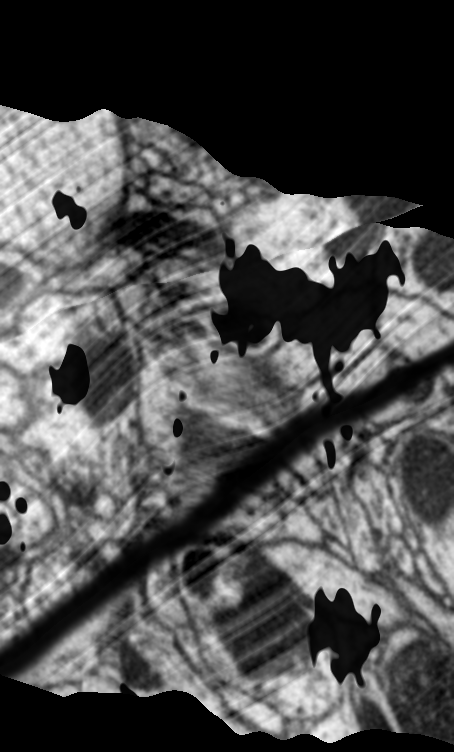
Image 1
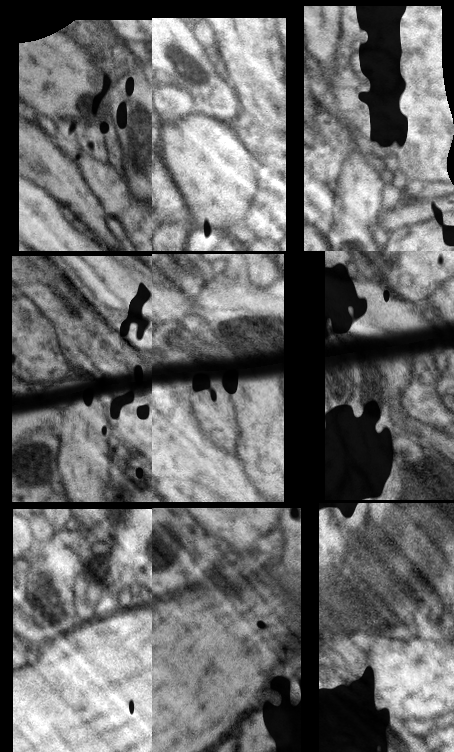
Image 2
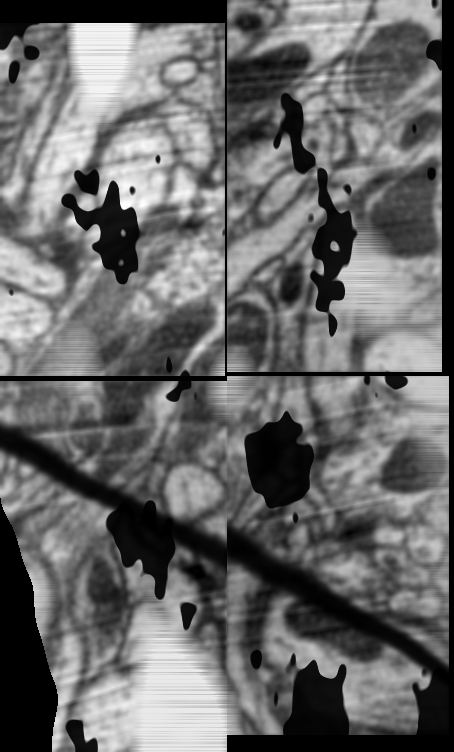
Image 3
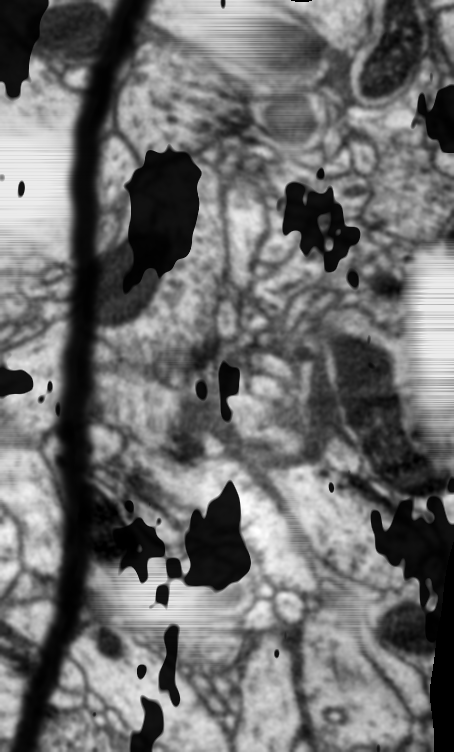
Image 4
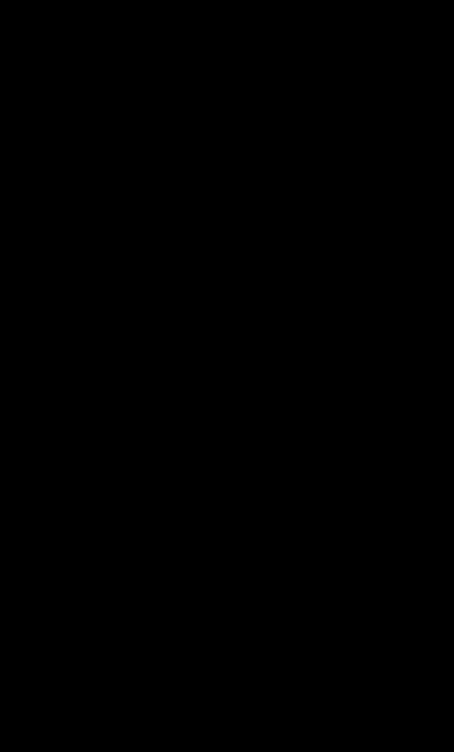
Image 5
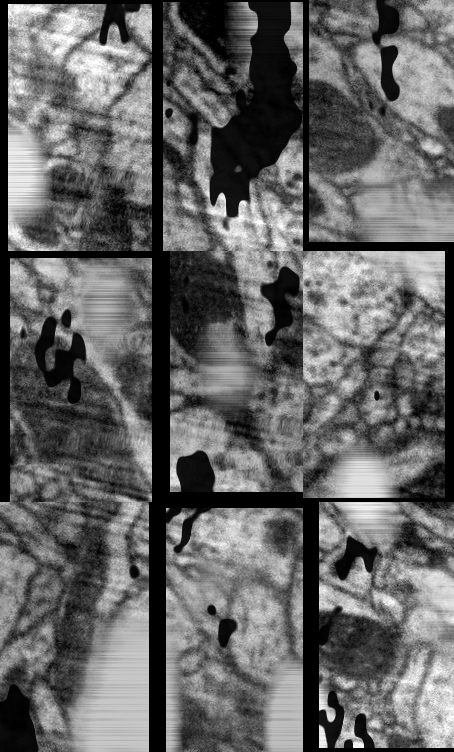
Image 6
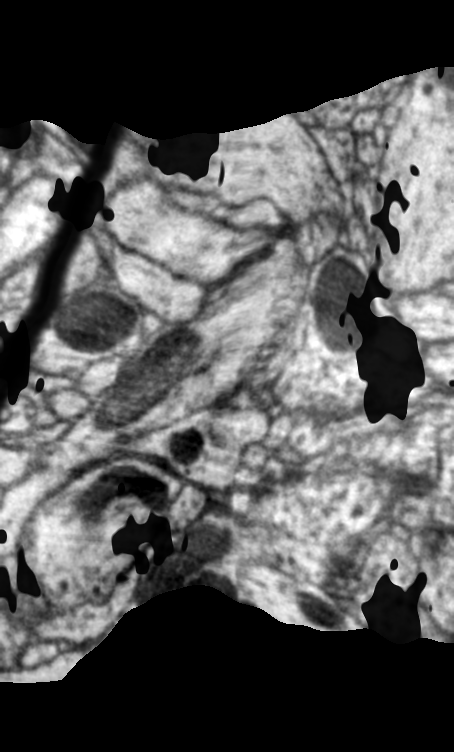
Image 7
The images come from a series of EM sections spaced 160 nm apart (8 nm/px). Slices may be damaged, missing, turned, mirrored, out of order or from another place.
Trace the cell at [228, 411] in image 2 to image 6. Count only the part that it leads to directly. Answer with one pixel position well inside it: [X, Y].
[240, 536]

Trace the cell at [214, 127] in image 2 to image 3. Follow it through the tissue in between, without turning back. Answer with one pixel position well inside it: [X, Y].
[133, 167]

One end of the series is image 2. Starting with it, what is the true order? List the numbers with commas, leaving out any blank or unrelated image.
2, 3, 6, 1, 7, 4

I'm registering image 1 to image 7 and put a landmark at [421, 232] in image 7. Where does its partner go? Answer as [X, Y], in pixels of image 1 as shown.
[73, 240]

